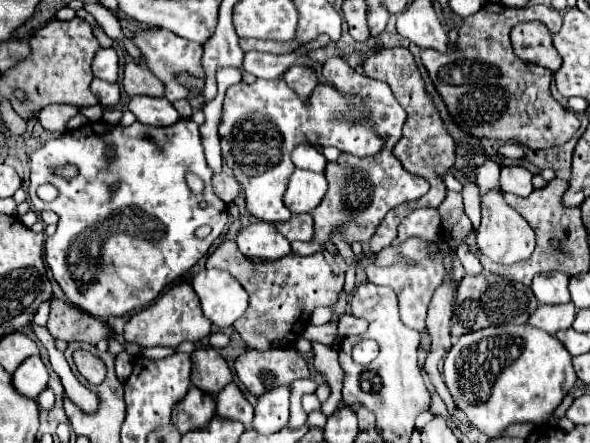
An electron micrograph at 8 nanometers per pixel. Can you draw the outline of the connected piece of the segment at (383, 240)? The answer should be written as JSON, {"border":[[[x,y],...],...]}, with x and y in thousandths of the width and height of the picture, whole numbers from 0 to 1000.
{"border":[[[658,108],[658,113],[647,113],[634,126],[627,126],[620,140],[617,140],[617,163],[620,172],[634,176],[634,181],[647,181],[654,185],[661,199],[664,199],[664,212],[668,221],[675,226],[675,235],[688,248],[692,266],[681,284],[681,312],[678,321],[668,330],[668,348],[671,357],[681,366],[681,375],[702,393],[712,393],[719,397],[732,424],[722,442],[715,442],[712,451],[705,456],[695,456],[695,460],[685,460],[678,470],[668,470],[654,483],[651,501],[644,501],[641,519],[634,524],[634,533],[627,537],[627,569],[644,569],[647,560],[661,555],[671,537],[671,524],[675,524],[675,506],[681,501],[681,492],[698,479],[702,470],[742,470],[756,442],[756,420],[749,415],[749,406],[742,402],[742,393],[753,393],[753,384],[763,384],[769,375],[769,316],[766,307],[753,293],[749,284],[749,271],[742,262],[742,248],[736,244],[732,226],[725,221],[722,203],[719,203],[719,185],[712,176],[712,163],[708,163],[708,149],[698,131],[698,122],[688,113],[688,108]]]}

